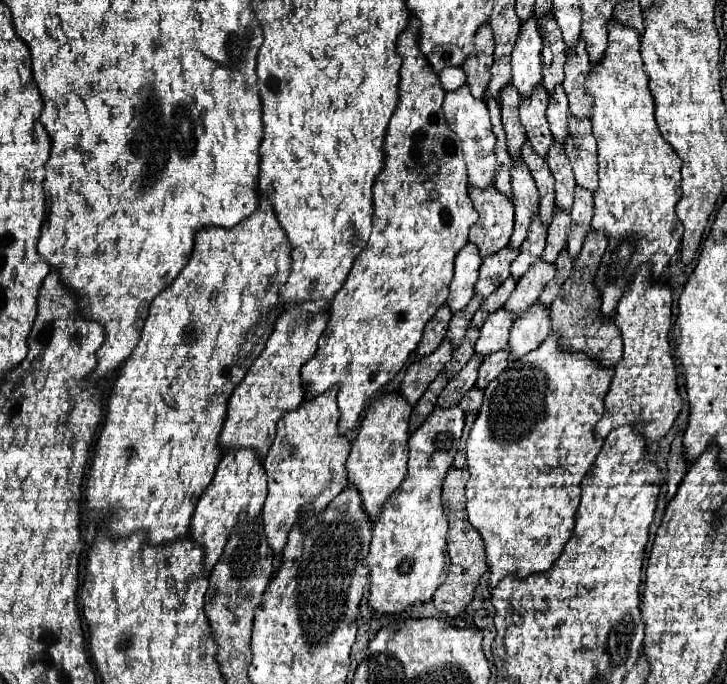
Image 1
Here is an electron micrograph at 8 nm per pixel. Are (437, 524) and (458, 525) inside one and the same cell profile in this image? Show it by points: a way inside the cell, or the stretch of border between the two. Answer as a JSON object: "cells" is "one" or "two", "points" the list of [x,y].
{"cells":"two","points":[[432,601],[435,591],[445,582],[448,575],[449,560],[446,548],[448,519],[442,502],[442,484],[447,471],[453,466]]}

